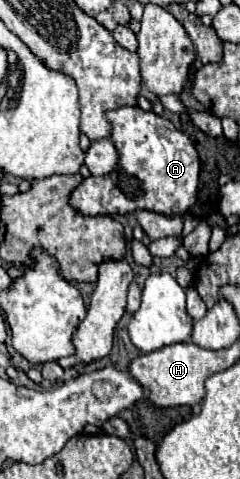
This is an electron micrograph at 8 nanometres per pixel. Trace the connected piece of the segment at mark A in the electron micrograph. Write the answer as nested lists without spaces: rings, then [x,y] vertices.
[[[120,107],[108,113],[108,119],[112,123],[112,143],[116,145],[120,153],[120,165],[104,175],[104,177],[88,177],[82,181],[80,187],[72,193],[72,207],[78,209],[82,215],[126,215],[136,209],[150,209],[164,215],[174,213],[186,213],[198,195],[198,175],[200,175],[200,159],[194,149],[194,143],[190,137],[182,131],[178,131],[168,119],[146,113],[140,107]]]

